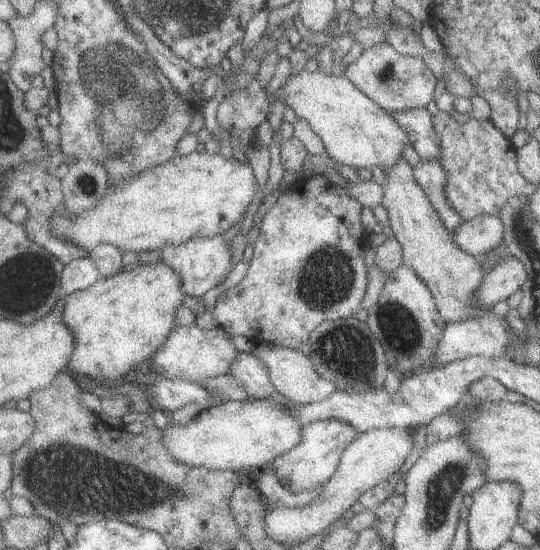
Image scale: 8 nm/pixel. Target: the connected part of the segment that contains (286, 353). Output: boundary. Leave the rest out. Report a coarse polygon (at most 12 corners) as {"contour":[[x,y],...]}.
{"contour":[[272,343],[252,352],[269,365],[279,390],[296,404],[338,390],[301,349]]}

